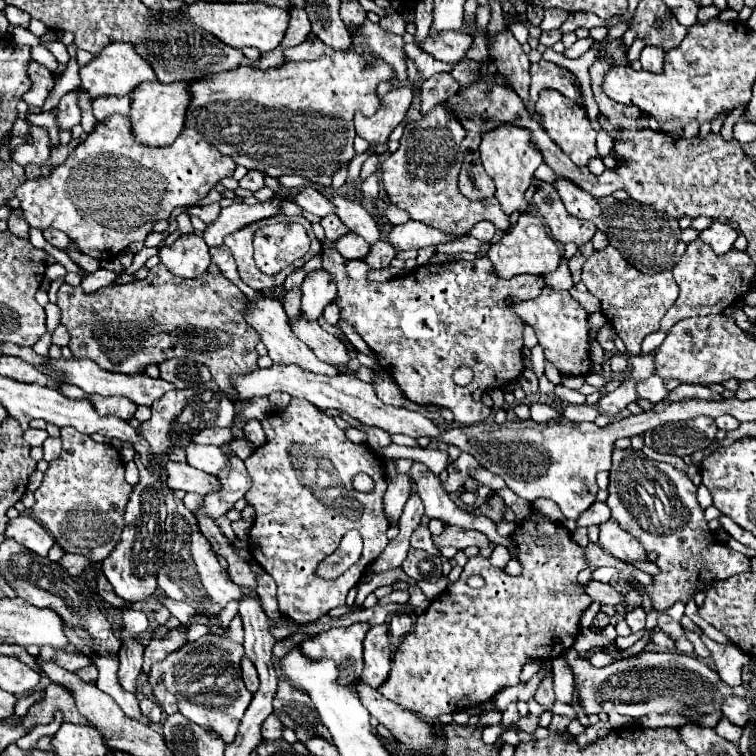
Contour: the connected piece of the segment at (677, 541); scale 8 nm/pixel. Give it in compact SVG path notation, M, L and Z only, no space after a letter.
M616 449L606 503L612 519L624 531L634 535L646 551L658 553L654 563L660 567L660 573L652 577L652 587L644 587L658 611L666 611L676 601L686 603L690 595L708 587L712 581L750 571L750 559L720 543L710 531L696 501L696 485L668 463L654 461L642 451Z

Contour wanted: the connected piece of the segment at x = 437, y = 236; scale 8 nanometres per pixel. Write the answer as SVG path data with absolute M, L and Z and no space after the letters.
M408 221L402 225L396 225L390 231L390 243L398 251L408 251L408 249L420 249L426 245L438 245L438 243L450 243L452 239L458 239L458 235L444 233L436 227L430 227L420 221Z

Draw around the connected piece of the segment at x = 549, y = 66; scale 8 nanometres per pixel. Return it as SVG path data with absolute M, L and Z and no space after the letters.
M540 59L538 63L530 65L530 77L532 77L532 85L530 85L530 99L532 101L538 99L540 89L556 89L572 101L584 99L580 85L570 81L570 71L564 67L558 67L554 63Z

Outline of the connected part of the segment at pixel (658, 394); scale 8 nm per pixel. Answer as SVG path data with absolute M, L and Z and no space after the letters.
M652 375L650 379L638 381L638 383L636 383L636 391L638 391L638 397L648 399L648 401L652 401L652 403L660 403L660 401L668 395L668 391L666 391L666 387L664 387L664 379L654 377L654 375Z

